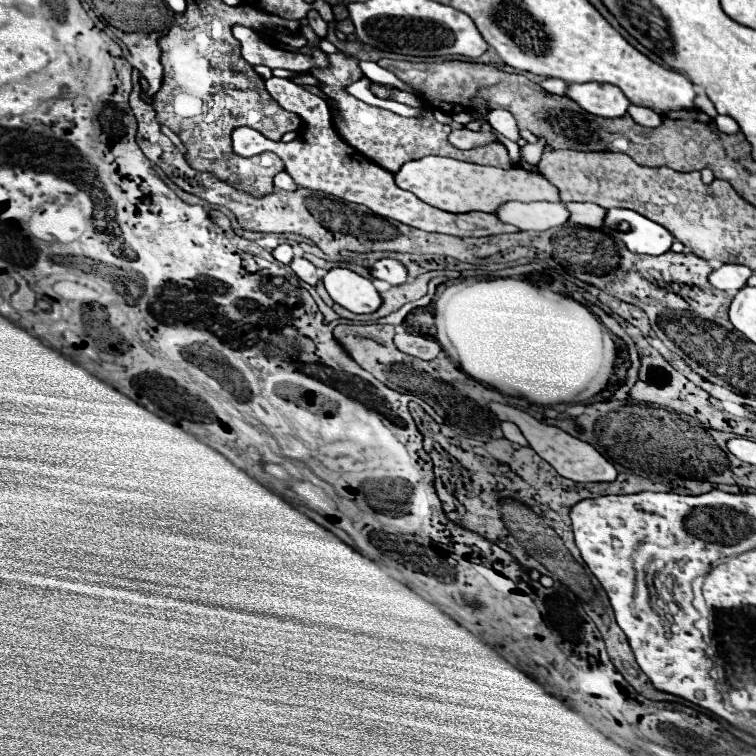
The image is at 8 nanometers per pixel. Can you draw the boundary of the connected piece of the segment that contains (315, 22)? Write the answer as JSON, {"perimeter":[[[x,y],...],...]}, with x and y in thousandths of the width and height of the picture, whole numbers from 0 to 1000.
{"perimeter":[[[410,13],[405,24],[407,24],[407,34],[415,40],[415,45],[421,45],[421,50],[431,50],[434,32],[423,24],[423,19],[418,13]]]}

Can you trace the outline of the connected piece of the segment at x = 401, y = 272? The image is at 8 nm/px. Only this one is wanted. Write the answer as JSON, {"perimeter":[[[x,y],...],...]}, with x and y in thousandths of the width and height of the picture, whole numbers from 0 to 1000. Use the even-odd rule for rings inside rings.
{"perimeter":[[[505,341],[505,344],[495,347],[492,365],[500,368],[500,370],[513,373],[519,378],[526,378],[526,376],[534,376],[537,373],[540,357],[537,357],[537,352],[532,347],[526,347],[521,341]]]}

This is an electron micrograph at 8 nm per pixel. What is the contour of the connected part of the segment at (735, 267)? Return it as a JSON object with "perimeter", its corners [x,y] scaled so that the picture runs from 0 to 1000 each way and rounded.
{"perimeter":[[[958,349],[952,354],[947,354],[942,362],[939,362],[939,376],[944,381],[952,381],[952,384],[960,384],[960,386],[968,386],[974,389],[979,381],[987,378],[989,368],[995,365],[995,357],[989,352],[979,352],[979,349]]]}

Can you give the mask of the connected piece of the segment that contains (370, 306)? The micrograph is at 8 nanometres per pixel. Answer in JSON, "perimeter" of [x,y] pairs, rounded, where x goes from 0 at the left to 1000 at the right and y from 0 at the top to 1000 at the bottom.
{"perimeter":[[[439,354],[429,365],[429,378],[437,394],[463,413],[497,413],[505,402],[505,394],[492,370],[471,362],[463,354]]]}

